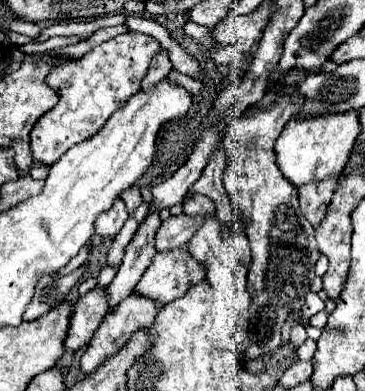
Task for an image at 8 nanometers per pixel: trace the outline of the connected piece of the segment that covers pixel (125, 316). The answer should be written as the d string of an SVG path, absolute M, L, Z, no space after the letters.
M134 293L128 295L126 301L118 303L118 307L114 307L112 313L108 313L108 315L104 317L102 325L100 325L98 331L94 333L94 337L92 337L92 341L88 343L88 349L84 351L82 361L80 361L80 363L82 363L82 371L84 371L86 375L90 375L90 373L92 373L96 367L100 367L106 359L110 359L112 355L116 355L116 353L126 345L126 341L130 339L132 331L152 325L156 313L158 313L158 307L156 307L156 303L150 303L150 299L142 299L140 295L134 295Z

